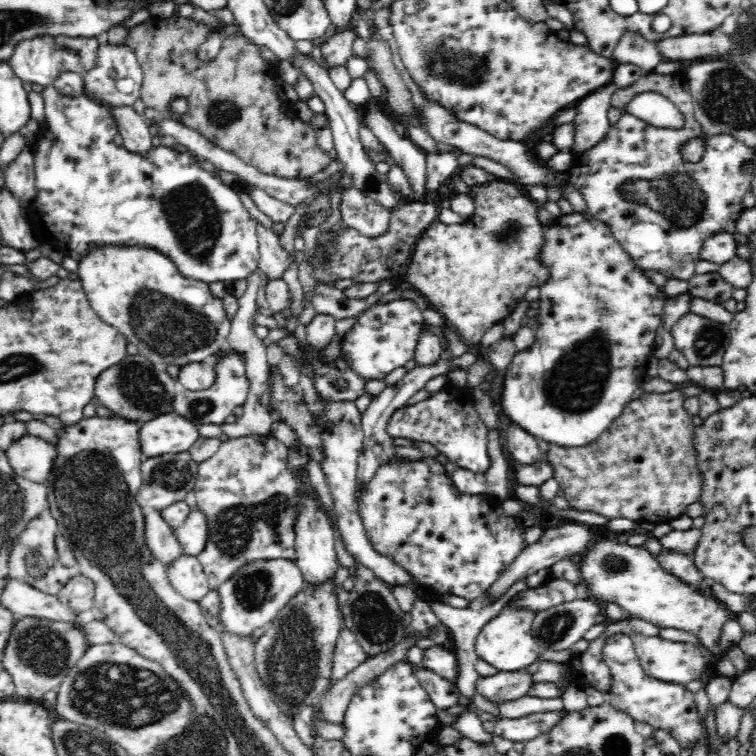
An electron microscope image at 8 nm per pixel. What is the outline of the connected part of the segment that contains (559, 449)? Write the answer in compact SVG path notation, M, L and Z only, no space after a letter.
M675 389L667 393L644 393L626 404L621 415L594 442L570 447L549 444L544 458L554 468L554 478L570 507L578 511L590 511L605 520L629 518L637 522L668 523L684 514L686 508L698 502L702 494L702 482L698 473L698 453L694 449L694 424L692 414L684 407L684 396Z

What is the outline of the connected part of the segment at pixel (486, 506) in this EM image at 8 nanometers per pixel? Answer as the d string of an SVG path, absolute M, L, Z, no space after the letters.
M400 456L384 462L376 470L374 478L366 484L358 504L359 515L372 548L408 571L420 588L426 588L426 592L430 588L436 595L446 592L475 602L502 576L502 572L508 570L508 566L527 546L522 537L520 520L516 522L514 517L505 515L501 502L490 495L464 495L459 492L445 466L435 458L408 460Z

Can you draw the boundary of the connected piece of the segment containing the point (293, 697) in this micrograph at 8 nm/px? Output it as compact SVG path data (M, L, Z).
M334 577L320 586L311 586L305 582L304 588L290 598L290 602L280 610L278 616L265 626L266 632L255 642L257 672L276 707L286 716L300 713L305 706L318 704L319 698L329 689L332 676L332 658L337 638L342 630L342 619L338 611L337 594L332 593Z

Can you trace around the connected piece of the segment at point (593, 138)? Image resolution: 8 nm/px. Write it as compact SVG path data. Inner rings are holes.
M611 82L574 105L576 109L573 120L575 139L571 152L575 158L582 152L594 148L608 134L611 126L608 110L616 90L617 88Z

